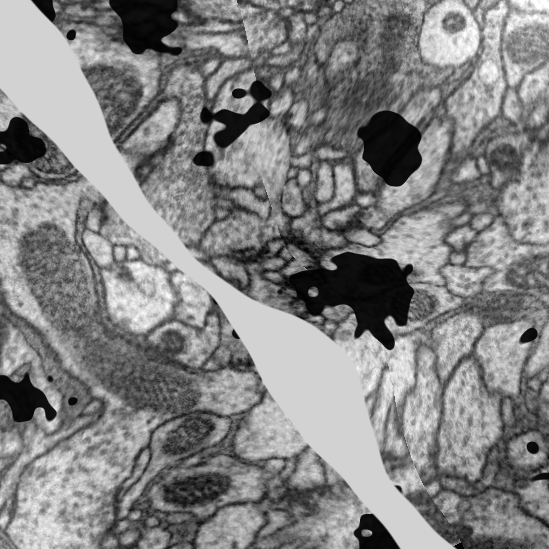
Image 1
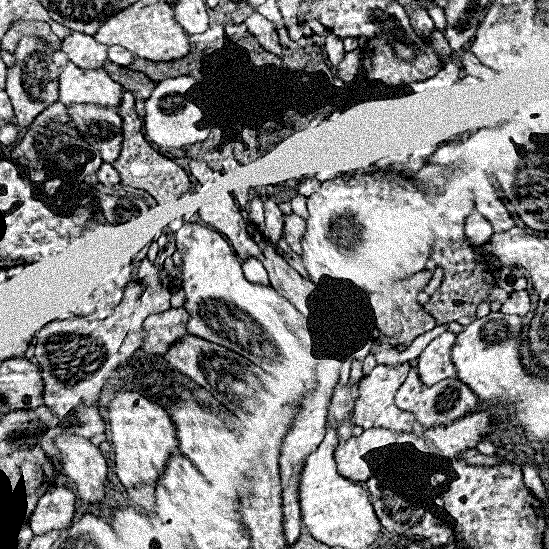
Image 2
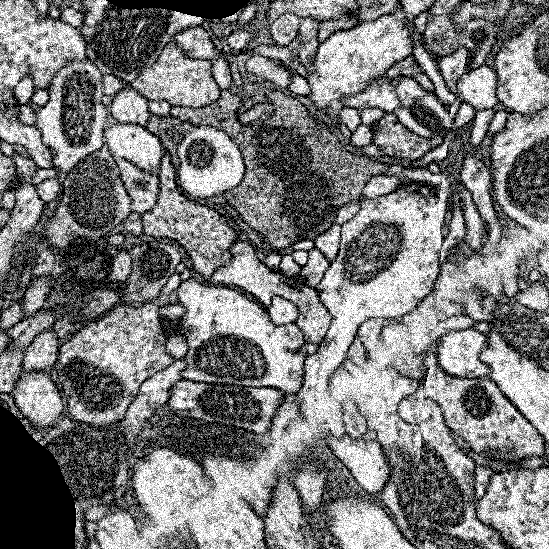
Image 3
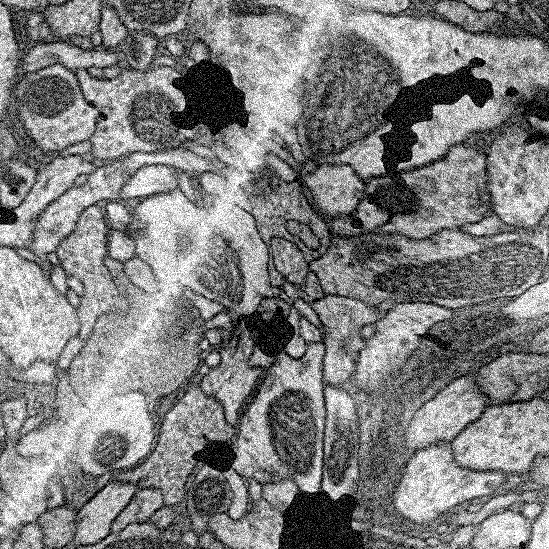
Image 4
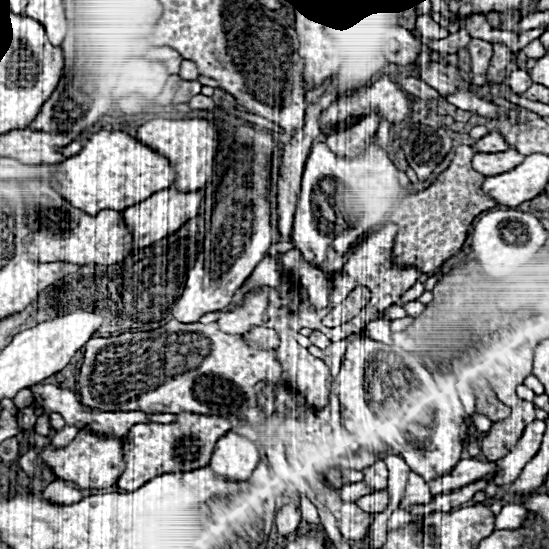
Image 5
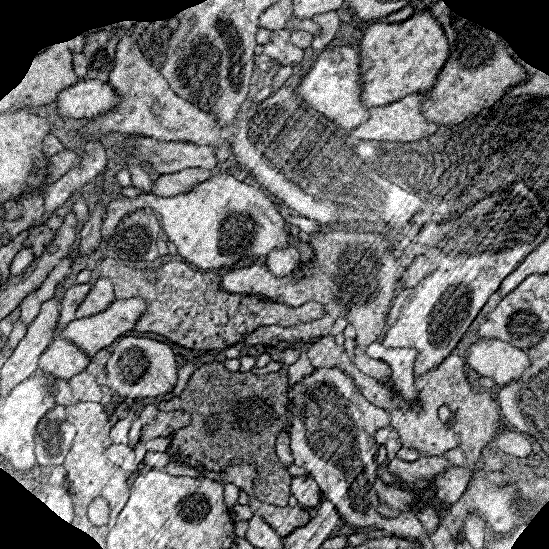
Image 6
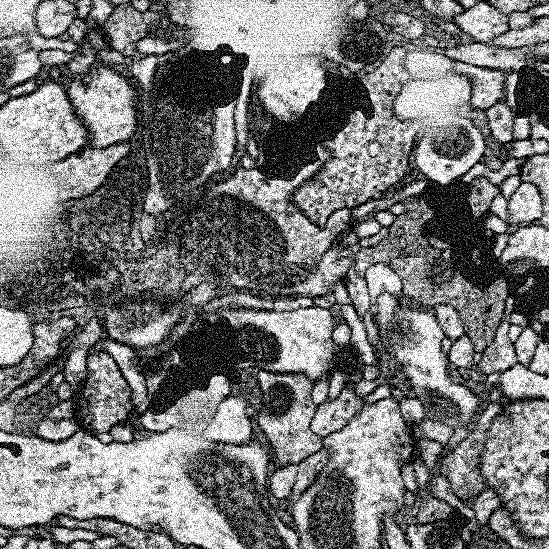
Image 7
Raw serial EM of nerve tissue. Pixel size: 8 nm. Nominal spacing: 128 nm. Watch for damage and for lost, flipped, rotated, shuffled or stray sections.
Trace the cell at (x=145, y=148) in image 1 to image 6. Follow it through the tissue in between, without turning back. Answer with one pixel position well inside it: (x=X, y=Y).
(x=299, y=544)

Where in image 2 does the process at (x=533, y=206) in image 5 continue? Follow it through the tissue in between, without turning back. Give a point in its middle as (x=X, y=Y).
(x=134, y=82)

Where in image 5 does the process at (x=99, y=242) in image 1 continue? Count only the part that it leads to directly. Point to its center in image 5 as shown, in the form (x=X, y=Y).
(x=288, y=517)

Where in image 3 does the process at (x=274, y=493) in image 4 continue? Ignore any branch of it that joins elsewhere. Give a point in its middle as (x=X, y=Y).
(x=177, y=346)

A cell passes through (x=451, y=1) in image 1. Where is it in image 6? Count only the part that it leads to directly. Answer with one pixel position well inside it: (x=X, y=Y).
(x=137, y=367)

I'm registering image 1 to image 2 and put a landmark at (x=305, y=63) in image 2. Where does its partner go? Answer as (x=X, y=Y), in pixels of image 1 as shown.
(x=345, y=25)

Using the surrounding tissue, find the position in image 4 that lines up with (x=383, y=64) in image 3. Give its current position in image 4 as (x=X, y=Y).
(x=8, y=262)

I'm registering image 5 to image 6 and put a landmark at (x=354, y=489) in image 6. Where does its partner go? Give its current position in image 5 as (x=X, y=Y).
(x=437, y=465)

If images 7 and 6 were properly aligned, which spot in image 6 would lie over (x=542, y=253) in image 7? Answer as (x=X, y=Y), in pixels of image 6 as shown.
(x=159, y=509)

